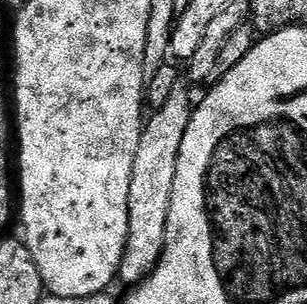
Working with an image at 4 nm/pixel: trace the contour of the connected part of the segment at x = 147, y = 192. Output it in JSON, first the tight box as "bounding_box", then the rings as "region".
{"bounding_box":[118,84,194,284],"region":[[[179,84],[172,88],[172,96],[168,96],[164,108],[153,111],[142,129],[128,198],[128,244],[124,248],[124,256],[118,269],[118,278],[121,281],[130,282],[129,284],[144,281],[160,260],[166,243],[168,208],[172,204],[172,184],[176,184],[180,144],[184,141],[184,132],[188,132],[188,124],[193,114],[194,106],[190,102],[190,94],[185,90],[185,85]]]}

